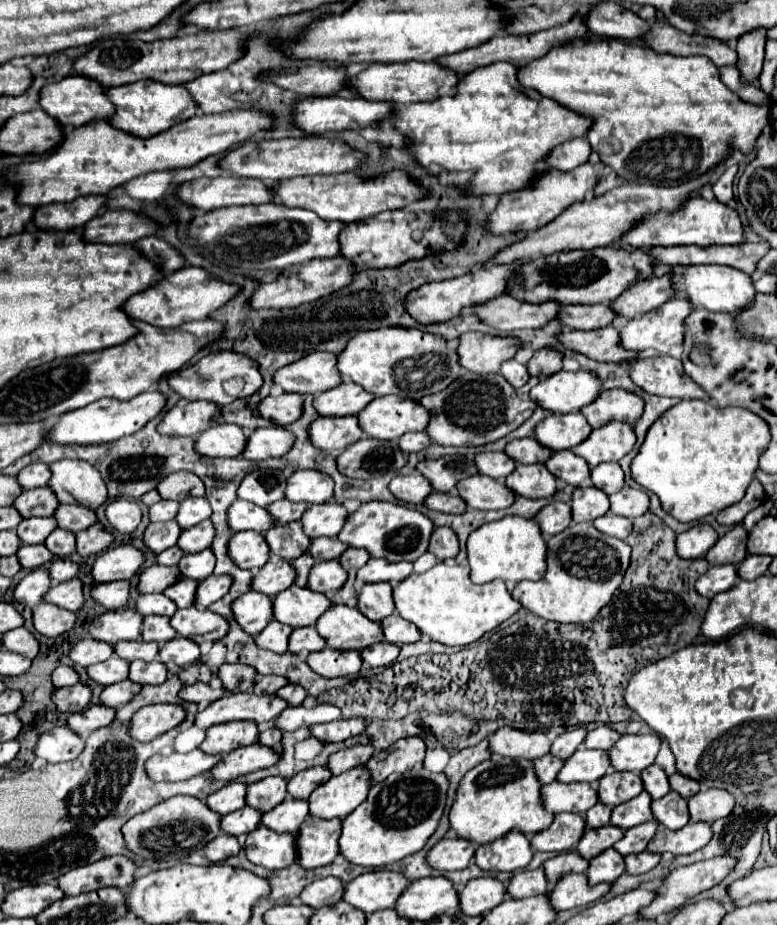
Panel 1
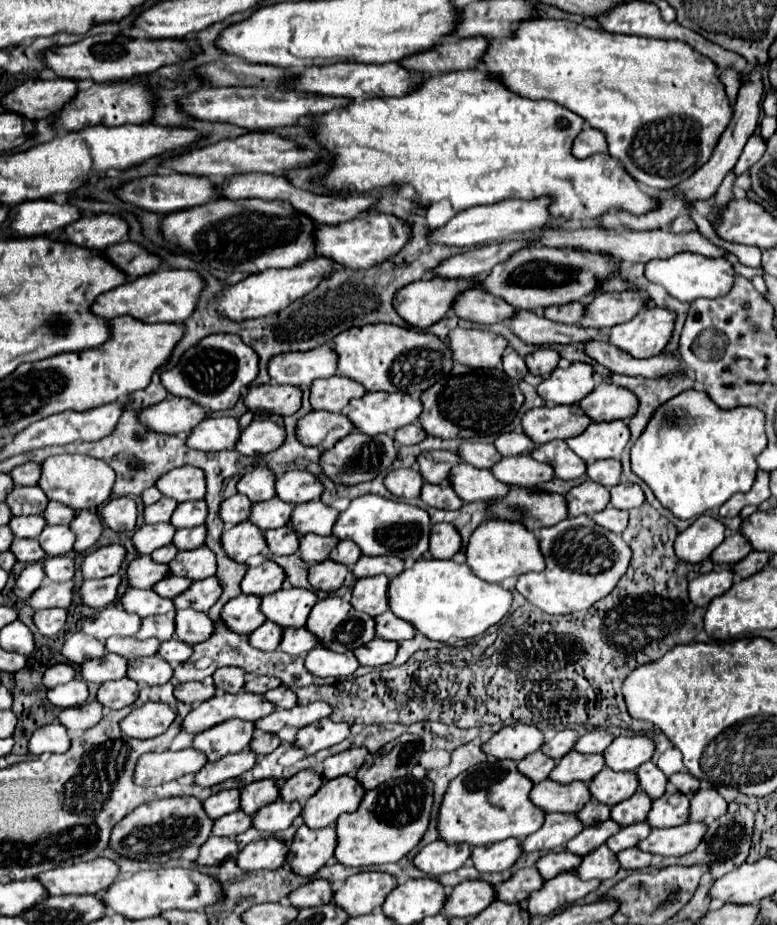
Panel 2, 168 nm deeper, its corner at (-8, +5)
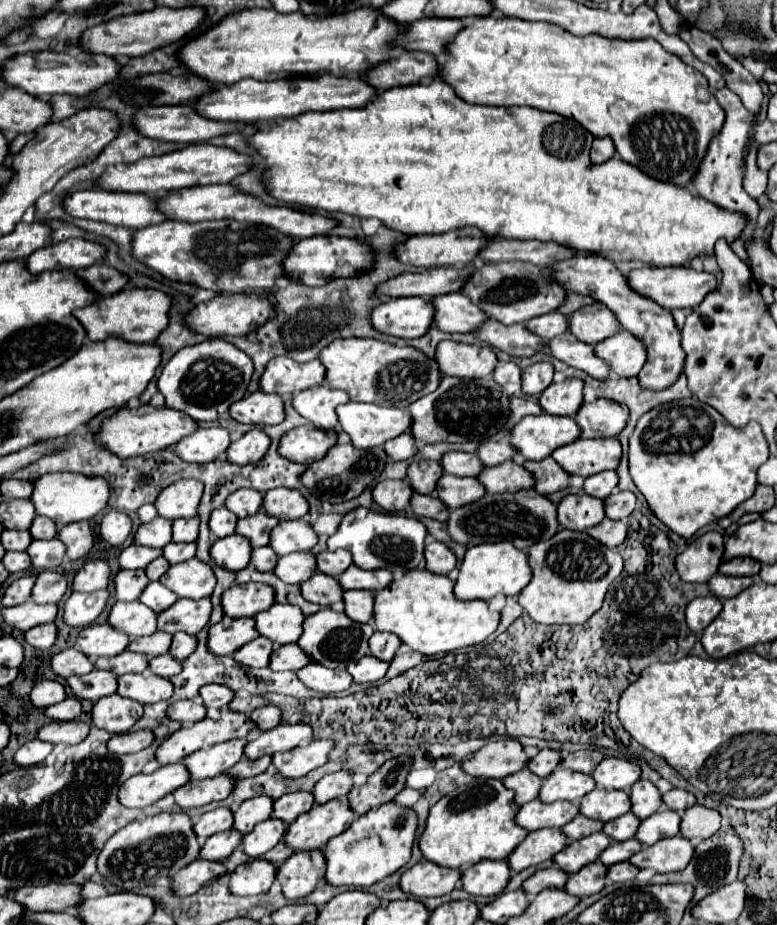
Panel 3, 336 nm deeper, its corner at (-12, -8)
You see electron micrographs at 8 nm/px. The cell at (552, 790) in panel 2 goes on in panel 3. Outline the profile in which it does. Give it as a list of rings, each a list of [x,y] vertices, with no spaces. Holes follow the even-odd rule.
[[[539,799],[525,803],[519,809],[517,823],[527,831],[537,831],[543,827],[557,827],[561,829],[565,823],[579,815],[579,805],[573,801],[555,801],[543,803]]]

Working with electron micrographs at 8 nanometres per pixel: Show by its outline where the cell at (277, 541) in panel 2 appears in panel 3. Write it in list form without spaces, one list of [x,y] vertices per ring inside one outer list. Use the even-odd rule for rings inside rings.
[[[271,547],[255,549],[253,557],[251,557],[251,563],[259,571],[273,571],[273,567],[277,565],[277,553],[273,553]]]

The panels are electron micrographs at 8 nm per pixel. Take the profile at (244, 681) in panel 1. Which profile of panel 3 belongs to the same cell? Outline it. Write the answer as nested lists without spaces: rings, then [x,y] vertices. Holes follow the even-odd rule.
[[[209,683],[209,685],[205,685],[201,691],[199,691],[199,695],[201,695],[201,701],[203,701],[203,705],[205,707],[213,707],[213,709],[221,709],[221,707],[227,707],[231,701],[233,701],[233,697],[235,697],[235,693],[227,687],[227,685],[219,685],[219,683]]]

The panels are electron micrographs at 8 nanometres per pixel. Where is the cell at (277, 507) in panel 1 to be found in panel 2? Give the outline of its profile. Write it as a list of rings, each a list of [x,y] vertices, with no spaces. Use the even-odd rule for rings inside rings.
[[[273,496],[267,502],[257,502],[251,506],[249,522],[259,526],[261,530],[271,530],[273,526],[281,528],[287,524],[291,512],[293,512],[293,504],[285,504],[283,500],[277,500],[277,496]]]

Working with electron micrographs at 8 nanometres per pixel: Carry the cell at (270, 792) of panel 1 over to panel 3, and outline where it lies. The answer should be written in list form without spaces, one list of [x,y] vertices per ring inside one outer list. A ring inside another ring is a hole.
[[[259,795],[241,803],[235,811],[235,829],[241,833],[249,833],[257,823],[269,819],[273,815],[273,799],[267,795]]]

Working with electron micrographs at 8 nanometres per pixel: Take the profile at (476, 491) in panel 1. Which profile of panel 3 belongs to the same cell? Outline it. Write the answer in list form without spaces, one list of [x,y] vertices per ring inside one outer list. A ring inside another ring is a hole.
[[[443,475],[437,483],[437,497],[449,505],[449,509],[459,509],[479,501],[485,495],[477,477],[459,477],[459,475]]]

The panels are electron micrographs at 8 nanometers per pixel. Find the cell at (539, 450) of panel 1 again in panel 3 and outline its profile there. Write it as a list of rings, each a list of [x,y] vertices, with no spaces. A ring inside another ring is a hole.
[[[483,443],[477,449],[477,457],[485,463],[485,465],[501,465],[505,461],[513,461],[517,457],[517,449],[509,443]]]

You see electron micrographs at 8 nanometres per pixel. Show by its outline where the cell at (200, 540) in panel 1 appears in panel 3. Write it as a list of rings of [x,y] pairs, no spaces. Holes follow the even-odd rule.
[[[169,543],[167,547],[163,547],[163,557],[175,565],[187,559],[193,559],[197,551],[197,543]]]

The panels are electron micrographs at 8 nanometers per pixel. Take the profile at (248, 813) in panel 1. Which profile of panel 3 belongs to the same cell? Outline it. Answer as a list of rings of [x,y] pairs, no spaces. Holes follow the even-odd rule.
[[[229,829],[223,833],[215,833],[209,837],[201,849],[201,859],[207,861],[225,861],[241,843],[243,843],[243,833],[237,829]]]

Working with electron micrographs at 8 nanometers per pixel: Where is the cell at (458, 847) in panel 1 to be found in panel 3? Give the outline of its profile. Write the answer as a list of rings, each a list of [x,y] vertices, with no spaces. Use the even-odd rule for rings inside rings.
[[[419,861],[415,867],[401,875],[401,889],[417,899],[421,897],[441,897],[451,893],[455,883],[461,879],[459,869],[449,869],[435,865],[433,861]]]

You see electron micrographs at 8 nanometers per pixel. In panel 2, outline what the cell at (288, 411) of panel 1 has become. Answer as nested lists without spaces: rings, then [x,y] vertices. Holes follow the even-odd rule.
[[[259,384],[249,388],[243,402],[251,412],[265,410],[269,414],[289,416],[301,406],[301,390],[287,384]]]

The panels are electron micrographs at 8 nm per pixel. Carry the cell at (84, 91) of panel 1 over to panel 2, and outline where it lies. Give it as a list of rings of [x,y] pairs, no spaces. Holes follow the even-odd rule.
[[[45,76],[17,84],[1,98],[1,104],[9,112],[21,114],[29,120],[41,120],[57,114],[63,104],[67,104],[75,94],[77,82],[57,76]]]

